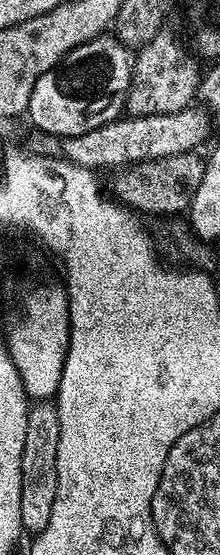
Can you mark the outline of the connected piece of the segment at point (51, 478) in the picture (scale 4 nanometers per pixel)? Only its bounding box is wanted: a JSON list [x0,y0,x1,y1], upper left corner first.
[22,401,58,537]

